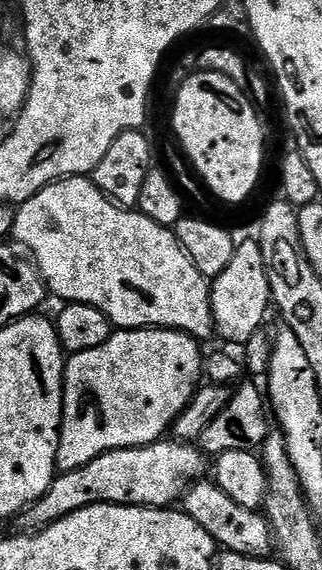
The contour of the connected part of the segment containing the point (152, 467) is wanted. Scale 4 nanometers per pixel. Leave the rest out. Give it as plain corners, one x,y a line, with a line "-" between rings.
162,438
156,444
145,444
142,448
116,448
99,454
87,466
54,476
47,494
25,509
23,520
30,524
30,529
40,530
46,524
53,524
65,516
75,514
93,504
126,504
128,508
169,508
184,497
189,485
197,483
207,472
207,457
200,447
181,444
172,438

